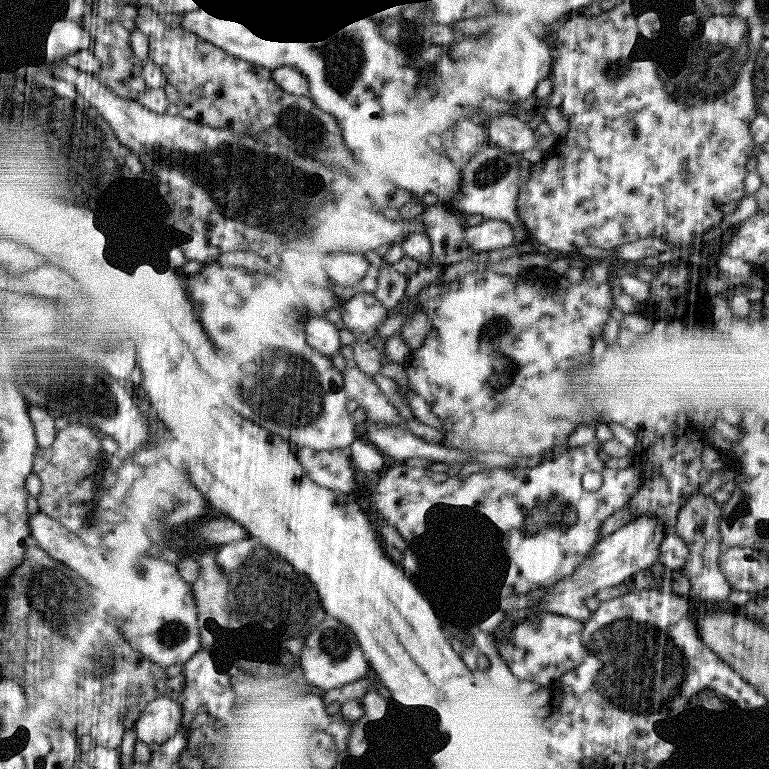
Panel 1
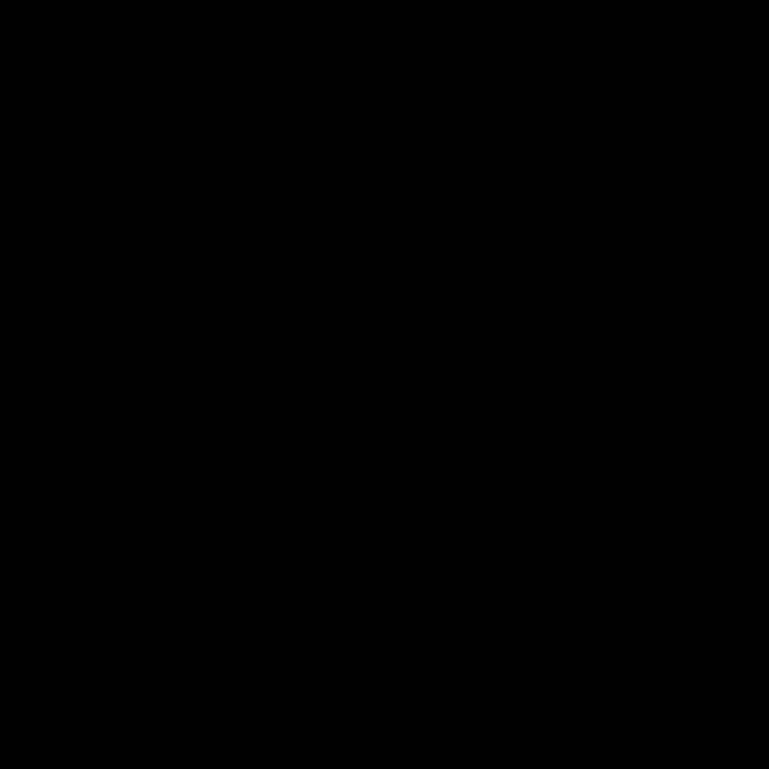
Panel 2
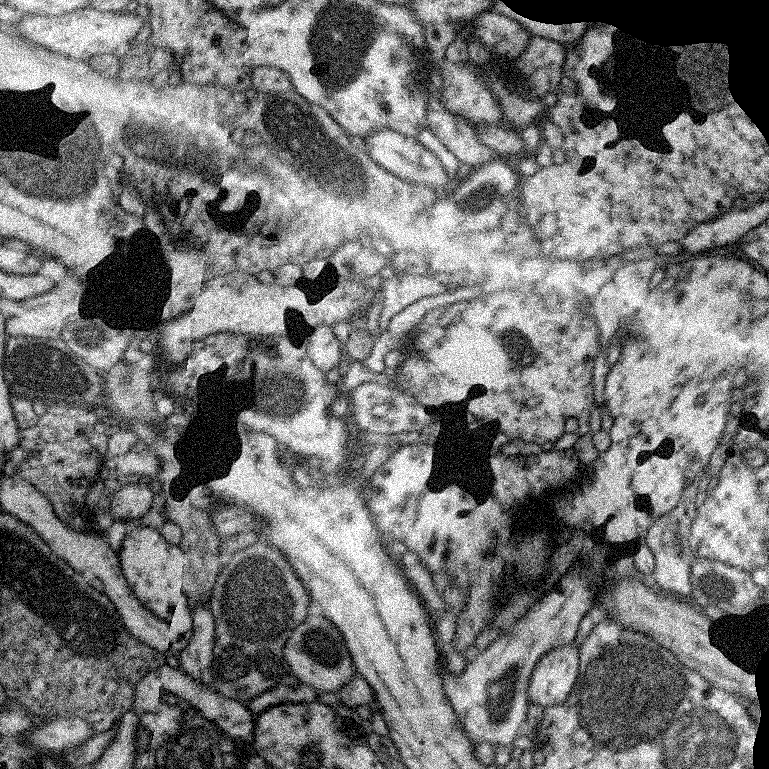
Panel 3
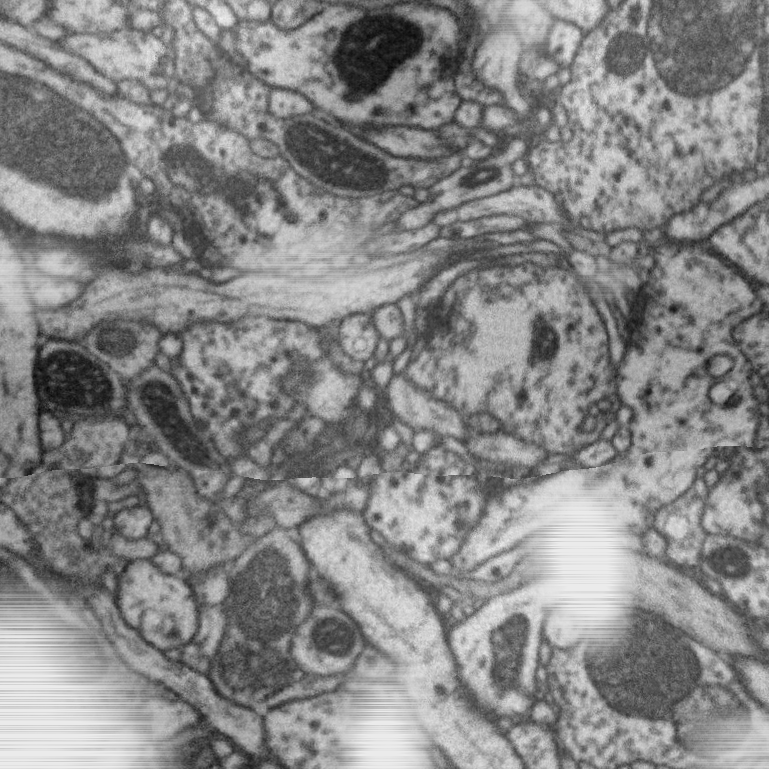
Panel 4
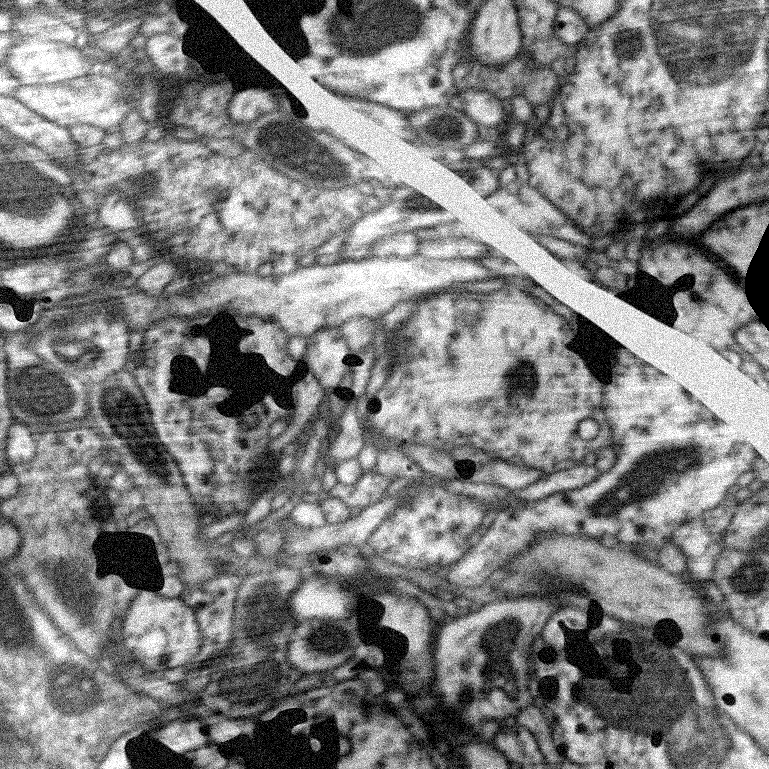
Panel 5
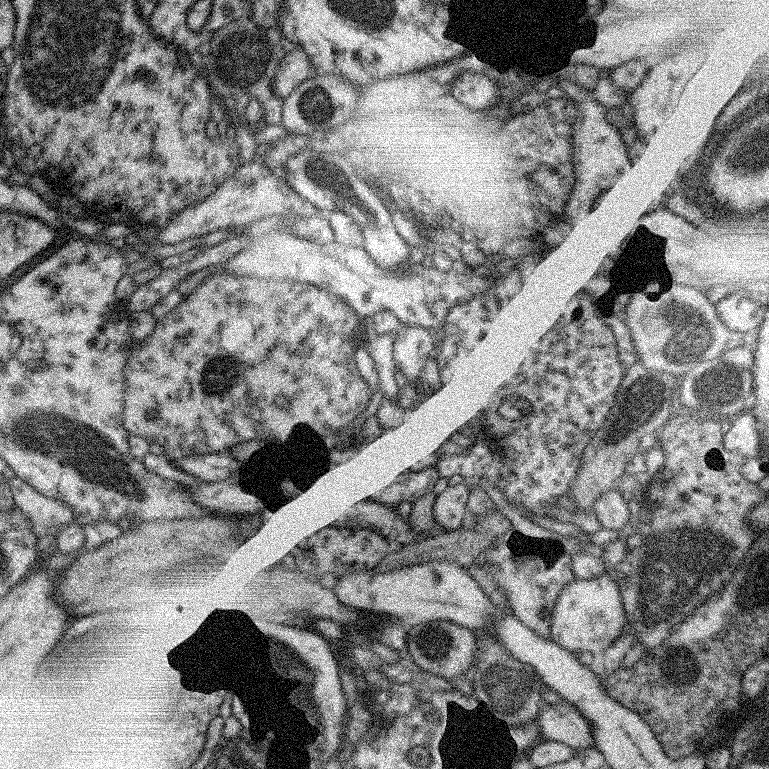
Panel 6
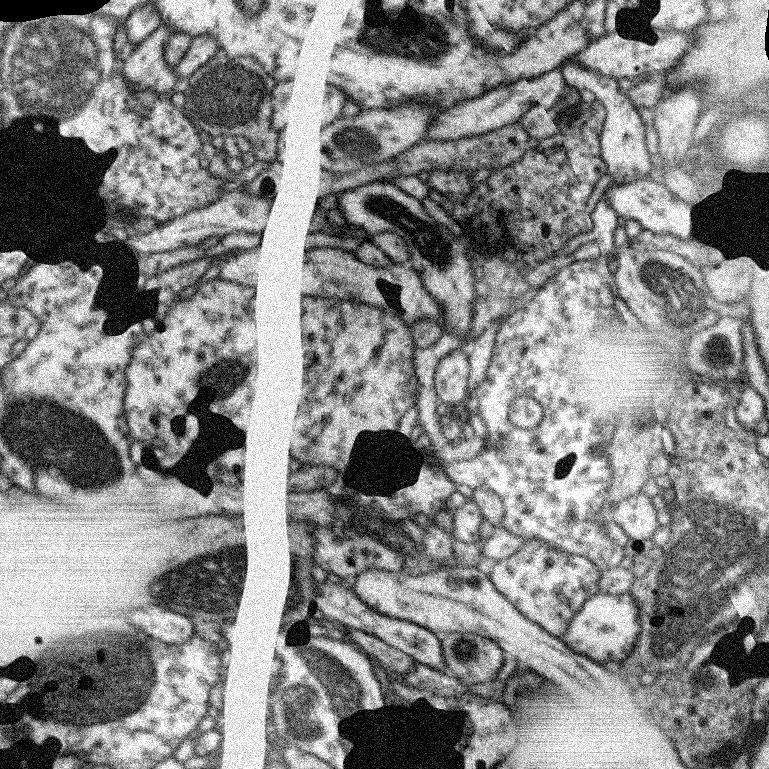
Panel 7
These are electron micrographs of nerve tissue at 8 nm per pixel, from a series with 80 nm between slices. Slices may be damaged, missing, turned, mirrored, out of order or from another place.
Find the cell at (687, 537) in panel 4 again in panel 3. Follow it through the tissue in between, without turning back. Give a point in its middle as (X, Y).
(667, 542)

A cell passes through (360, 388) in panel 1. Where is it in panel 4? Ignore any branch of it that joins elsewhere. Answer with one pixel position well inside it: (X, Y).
(420, 410)

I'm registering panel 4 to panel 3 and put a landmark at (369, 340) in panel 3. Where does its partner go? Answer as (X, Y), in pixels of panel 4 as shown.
(400, 317)

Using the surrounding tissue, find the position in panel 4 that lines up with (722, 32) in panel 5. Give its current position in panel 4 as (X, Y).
(719, 41)

